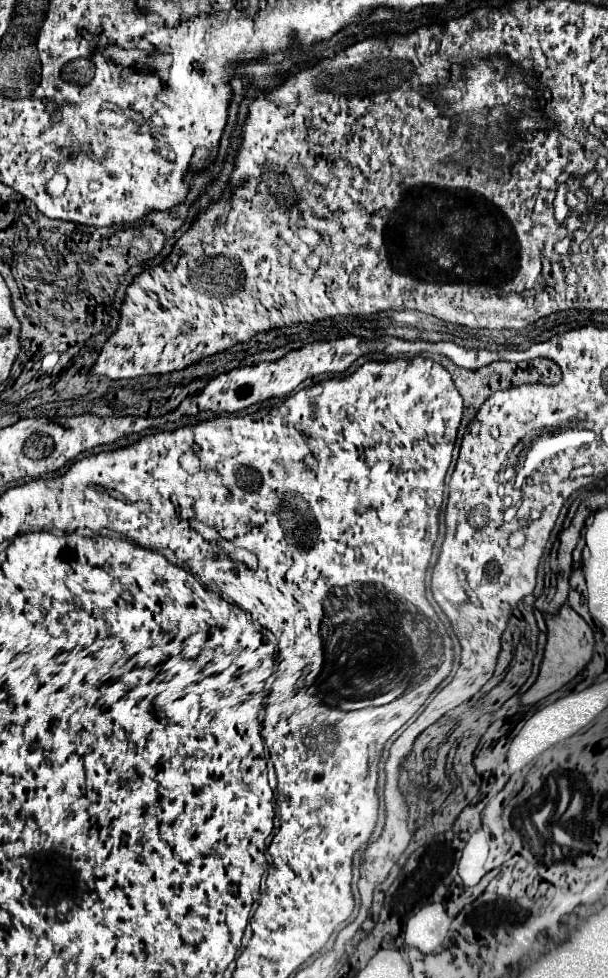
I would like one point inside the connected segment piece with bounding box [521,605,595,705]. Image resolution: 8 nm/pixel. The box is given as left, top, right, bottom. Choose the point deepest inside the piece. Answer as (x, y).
(570, 642)

